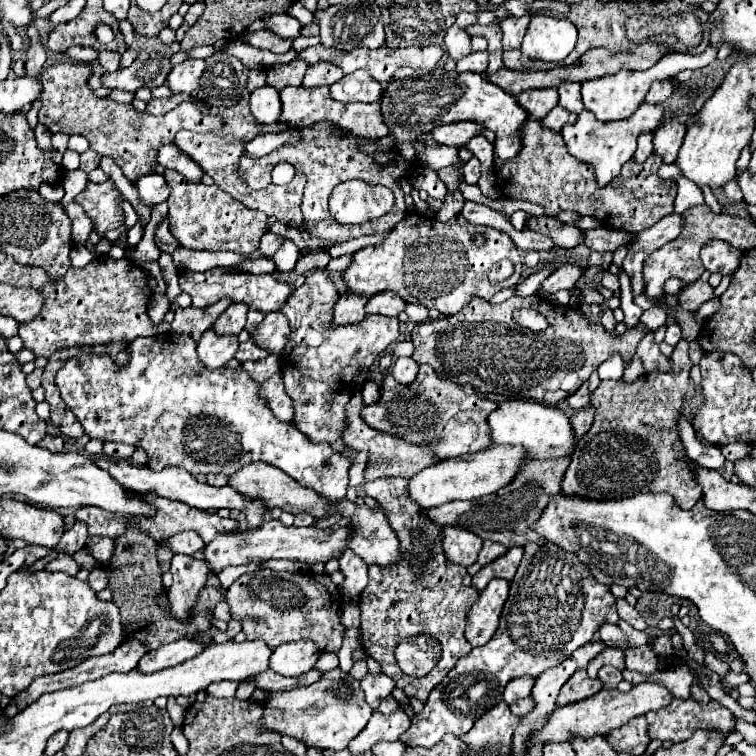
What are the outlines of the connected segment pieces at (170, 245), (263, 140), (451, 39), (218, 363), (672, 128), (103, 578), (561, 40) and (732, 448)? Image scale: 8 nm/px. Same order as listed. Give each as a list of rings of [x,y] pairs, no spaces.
[[[168,215],[165,217],[165,222],[157,228],[157,232],[155,234],[155,242],[156,245],[159,246],[159,250],[165,250],[165,252],[173,252],[179,243],[169,230],[169,217]]]
[[[285,132],[285,134],[259,134],[249,142],[249,150],[243,150],[243,156],[263,158],[283,144],[289,144],[289,142],[295,144],[295,136],[297,134],[289,134],[289,132]]]
[[[453,24],[445,32],[445,46],[447,46],[449,58],[461,60],[461,58],[465,58],[471,52],[471,36],[463,28],[459,28],[459,26]]]
[[[207,330],[197,344],[197,354],[205,368],[215,370],[225,368],[225,364],[235,356],[237,346],[237,336],[215,336],[215,332]]]
[[[665,122],[659,130],[655,130],[653,134],[653,146],[655,152],[663,158],[663,162],[671,164],[675,162],[675,156],[683,144],[683,136],[685,136],[685,126],[681,122]]]
[[[95,568],[95,570],[91,570],[91,574],[89,574],[89,578],[87,578],[87,584],[89,584],[95,592],[99,592],[99,590],[103,590],[103,588],[107,586],[107,574],[105,574],[101,568]]]
[[[533,14],[521,52],[531,60],[561,62],[577,42],[577,28],[567,18]]]
[[[729,444],[729,446],[721,448],[721,454],[731,462],[745,458],[749,452],[751,452],[751,446],[747,446],[747,444]]]

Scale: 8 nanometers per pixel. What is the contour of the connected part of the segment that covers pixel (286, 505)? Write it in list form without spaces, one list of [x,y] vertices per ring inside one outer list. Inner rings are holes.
[[[251,462],[251,464],[243,466],[233,476],[229,476],[227,484],[231,488],[235,488],[237,492],[241,492],[243,496],[263,498],[263,500],[267,500],[267,504],[271,504],[271,508],[279,506],[279,508],[283,508],[285,512],[291,512],[291,514],[307,510],[307,512],[311,512],[313,516],[319,518],[319,516],[323,516],[323,512],[327,508],[327,502],[319,494],[311,492],[309,488],[299,486],[295,480],[291,480],[291,476],[287,476],[285,472],[279,472],[279,468],[271,468],[271,464],[267,464],[267,462]]]

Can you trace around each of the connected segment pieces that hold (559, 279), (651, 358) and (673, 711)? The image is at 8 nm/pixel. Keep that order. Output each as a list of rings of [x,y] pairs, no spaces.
[[[564,264],[539,286],[539,292],[556,293],[559,290],[569,290],[582,274],[582,269],[576,264]]]
[[[649,332],[637,346],[637,356],[641,358],[643,362],[643,368],[645,372],[651,372],[651,370],[669,370],[671,362],[669,358],[659,350],[659,344],[653,340],[653,332]]]
[[[689,696],[687,700],[681,700],[681,698],[673,698],[669,706],[663,706],[659,710],[653,710],[653,712],[647,712],[647,722],[649,722],[649,738],[651,740],[669,740],[673,744],[677,742],[683,742],[687,738],[691,738],[697,730],[703,730],[703,732],[719,732],[723,736],[729,736],[731,732],[735,732],[735,726],[737,726],[737,718],[731,710],[727,710],[725,706],[721,706],[721,702],[717,700],[711,700],[707,704],[695,700],[693,696]]]

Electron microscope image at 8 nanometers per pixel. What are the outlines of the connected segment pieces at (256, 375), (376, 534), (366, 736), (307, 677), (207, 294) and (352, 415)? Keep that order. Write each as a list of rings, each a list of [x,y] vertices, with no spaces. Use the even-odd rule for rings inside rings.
[[[271,354],[263,360],[257,360],[257,362],[245,362],[243,364],[243,370],[257,382],[257,384],[263,384],[265,380],[269,380],[277,370],[281,368],[281,360]]]
[[[347,500],[337,504],[337,510],[343,516],[351,518],[351,524],[357,528],[357,534],[351,538],[349,548],[355,550],[367,564],[393,566],[399,564],[401,544],[397,534],[391,530],[383,510],[371,510],[367,506],[355,506]]]
[[[401,710],[385,716],[381,712],[373,712],[367,728],[363,728],[363,732],[359,732],[359,736],[355,736],[349,742],[349,750],[353,754],[365,754],[369,752],[377,742],[383,740],[399,740],[399,736],[409,728],[409,716]]]
[[[265,670],[261,674],[247,678],[245,682],[253,682],[257,688],[263,688],[267,692],[277,692],[277,690],[293,690],[297,686],[313,684],[313,680],[319,680],[319,676],[321,676],[319,670],[309,670],[303,676],[295,676],[295,678],[285,678],[285,676],[271,672],[271,670]]]
[[[213,268],[207,272],[179,272],[179,284],[181,290],[191,294],[195,308],[205,308],[211,304],[217,304],[225,296],[231,298],[231,302],[245,302],[249,310],[259,312],[271,312],[281,310],[287,296],[291,294],[291,284],[285,280],[273,280],[271,274],[249,274],[249,272],[233,272],[231,268]]]
[[[355,392],[351,396],[351,400],[347,402],[345,410],[347,410],[347,428],[341,432],[341,438],[343,438],[343,444],[345,448],[353,450],[353,452],[367,452],[369,454],[369,460],[367,460],[367,468],[365,468],[365,482],[369,480],[375,480],[375,478],[383,478],[383,476],[403,476],[403,478],[411,478],[415,476],[415,472],[421,472],[425,466],[429,464],[435,464],[431,452],[427,452],[427,448],[419,448],[419,446],[413,446],[413,444],[407,444],[395,436],[387,436],[383,432],[375,432],[373,428],[369,428],[359,412],[361,412],[361,406],[363,406],[363,398],[361,398],[361,392]]]

